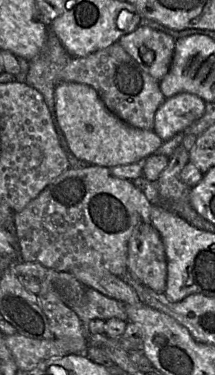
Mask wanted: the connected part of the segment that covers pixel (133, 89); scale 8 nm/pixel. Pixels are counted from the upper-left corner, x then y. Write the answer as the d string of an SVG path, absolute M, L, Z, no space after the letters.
M118 41L88 56L72 58L57 75L57 83L63 82L89 85L112 114L144 130L153 130L155 113L165 99L159 81L146 73Z

